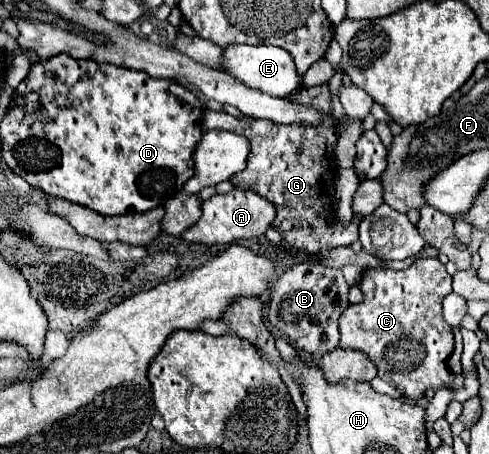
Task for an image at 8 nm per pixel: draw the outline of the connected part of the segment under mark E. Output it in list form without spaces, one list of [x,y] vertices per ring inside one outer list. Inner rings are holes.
[[[232,45],[222,51],[222,71],[232,75],[234,79],[242,81],[244,85],[266,91],[268,95],[278,95],[278,97],[288,97],[292,95],[298,85],[302,85],[302,79],[296,73],[292,55],[280,47],[270,47],[270,45]]]

